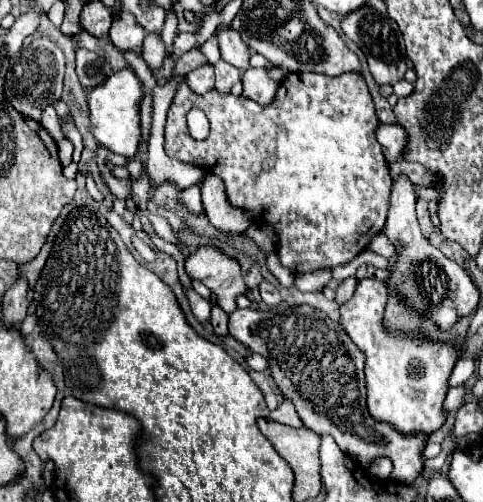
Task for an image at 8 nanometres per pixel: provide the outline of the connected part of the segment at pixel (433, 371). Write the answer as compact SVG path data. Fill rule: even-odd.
M363 279L349 303L341 305L341 317L347 335L365 353L367 407L371 417L391 425L403 435L431 435L445 423L443 399L447 381L459 357L451 343L433 343L421 337L391 335L383 329L383 311L387 305L387 289L383 281Z

